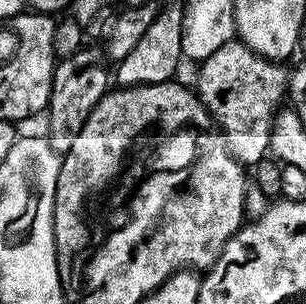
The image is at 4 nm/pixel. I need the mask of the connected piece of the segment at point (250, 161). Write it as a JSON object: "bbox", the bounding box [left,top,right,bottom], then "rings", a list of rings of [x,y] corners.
{"bbox":[197,38,289,165],"rings":[[[238,38],[231,39],[222,45],[207,59],[202,60],[199,71],[199,87],[197,94],[199,100],[205,105],[205,109],[212,119],[219,124],[227,136],[227,148],[232,155],[244,165],[254,165],[268,154],[271,146],[271,129],[275,121],[275,112],[284,102],[289,91],[289,71],[282,62],[266,59],[264,55],[258,55],[252,47],[246,47]]]}

